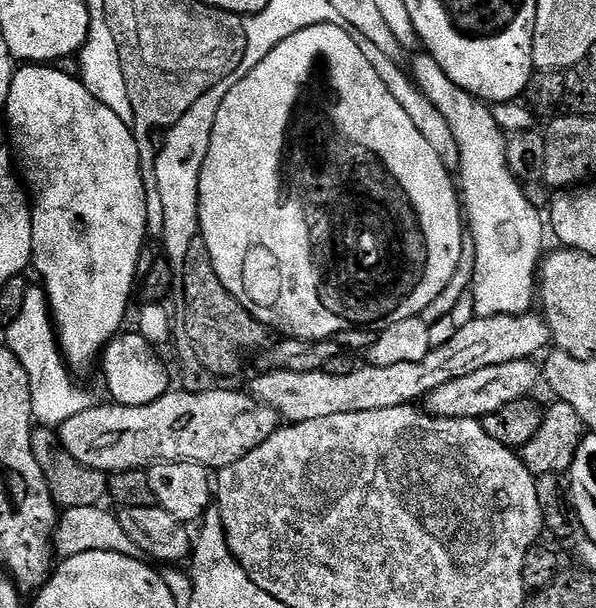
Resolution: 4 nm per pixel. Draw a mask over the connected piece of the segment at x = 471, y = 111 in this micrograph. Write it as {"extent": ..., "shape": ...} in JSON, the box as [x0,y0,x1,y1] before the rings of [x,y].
{"extent":[410,52,546,318],"shape":[[[427,52],[415,55],[416,59],[410,66],[410,74],[417,86],[446,116],[446,124],[450,124],[450,132],[454,132],[454,141],[458,144],[460,153],[460,168],[458,171],[458,190],[462,195],[462,210],[466,215],[467,225],[475,240],[476,246],[476,268],[472,293],[474,294],[474,306],[477,317],[485,318],[494,315],[525,314],[531,311],[532,302],[536,298],[536,285],[538,282],[538,269],[542,261],[540,249],[544,246],[544,230],[546,234],[546,222],[541,211],[524,195],[524,186],[519,178],[513,174],[508,166],[506,158],[506,134],[498,124],[495,123],[492,110],[489,105],[475,98],[470,92],[458,88],[446,72]]]}

